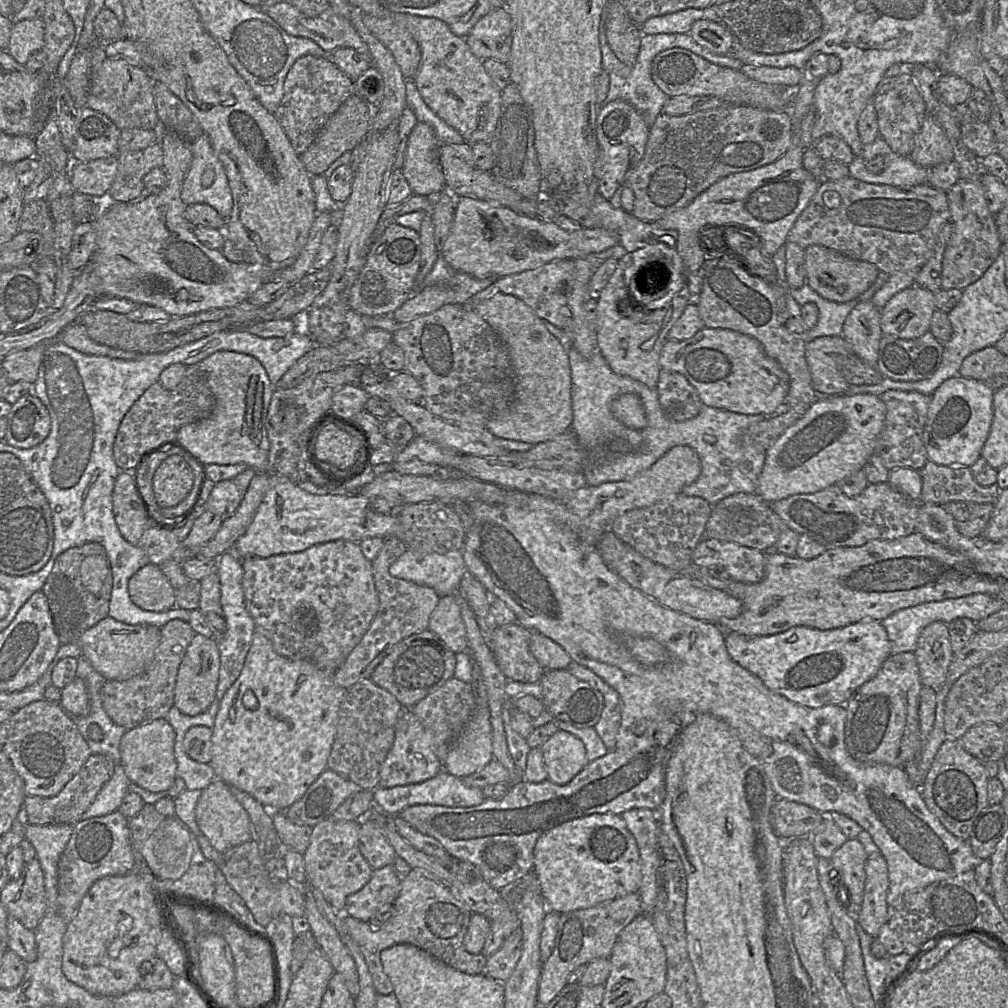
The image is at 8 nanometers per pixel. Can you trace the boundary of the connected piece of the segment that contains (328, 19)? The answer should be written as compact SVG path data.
M288 2L276 3L262 11L275 20L288 34L309 38L327 52L332 52L339 47L348 47L370 56L367 43L360 37L350 20L336 14L330 5L320 16L314 18L305 16Z

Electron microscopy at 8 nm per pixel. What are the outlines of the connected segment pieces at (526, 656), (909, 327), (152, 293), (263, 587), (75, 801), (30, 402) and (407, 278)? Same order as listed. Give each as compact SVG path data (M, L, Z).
M517 622L501 627L493 625L489 648L508 681L537 683L545 672L530 651L531 633L531 630L524 628Z
M918 285L910 286L881 309L881 332L905 340L919 338L929 331L935 311L935 294Z
M165 130L159 144L163 150L163 165L167 186L158 194L144 195L128 202L113 202L104 213L90 219L96 234L96 247L90 259L99 280L101 296L127 298L137 304L161 308L171 316L188 316L209 309L228 308L246 301L261 285L267 282L285 281L290 285L299 282L313 271L312 266L326 229L332 224L329 212L317 213L305 245L295 262L279 270L272 270L248 262L229 261L220 250L210 249L194 235L194 226L185 218L185 205L181 199L184 178L192 162L191 143L177 133Z
M335 540L313 545L303 551L272 555L269 557L250 556L241 560L243 567L242 587L246 608L254 620L255 627L272 643L274 650L292 660L304 660L316 667L334 673L346 660L352 650L360 643L369 629L379 609L379 597L376 591L372 562L368 560L357 542L349 540Z
M91 754L80 770L66 783L61 791L52 797L26 796L24 808L28 824L69 824L74 825L81 821L83 813L93 803L97 794L111 778L114 772L114 762L102 754Z
M29 393L12 404L4 441L21 449L40 444L49 434L51 418L41 400Z
M396 222L388 225L383 234L372 243L365 265L349 292L349 306L362 317L391 316L416 292L416 277L420 268L421 245L419 233Z

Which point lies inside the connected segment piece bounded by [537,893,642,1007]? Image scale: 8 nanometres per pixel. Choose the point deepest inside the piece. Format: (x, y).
(584, 935)

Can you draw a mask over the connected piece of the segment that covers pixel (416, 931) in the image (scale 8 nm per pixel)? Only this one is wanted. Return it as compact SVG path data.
M410 868L402 875L400 891L393 908L386 913L391 913L386 921L374 922L364 922L343 914L345 930L359 947L377 994L393 993L393 985L383 970L380 954L396 944L412 944L460 972L469 975L484 974L488 957L470 954L464 948L464 936L472 913L443 885Z

